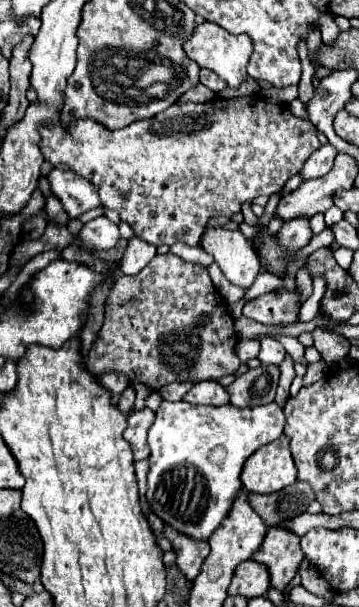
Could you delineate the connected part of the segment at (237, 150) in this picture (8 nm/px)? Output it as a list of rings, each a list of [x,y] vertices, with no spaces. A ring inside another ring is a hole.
[[[253,94],[253,96],[241,96],[241,98],[229,98],[229,100],[227,98],[215,98],[215,100],[205,102],[205,104],[193,104],[193,102],[183,104],[183,106],[175,104],[175,106],[167,108],[165,112],[161,112],[159,116],[155,116],[151,120],[135,120],[135,124],[129,124],[127,128],[121,128],[121,130],[115,130],[115,132],[103,128],[95,120],[79,120],[79,122],[71,124],[71,128],[63,128],[61,124],[43,128],[41,136],[43,136],[41,150],[43,150],[45,160],[49,160],[55,168],[71,170],[77,176],[83,176],[85,180],[89,180],[95,186],[97,194],[99,194],[101,206],[115,210],[121,216],[121,220],[127,222],[133,228],[133,232],[137,236],[141,236],[145,242],[149,242],[153,246],[161,246],[161,244],[169,244],[171,246],[175,242],[183,242],[187,246],[197,246],[199,238],[201,238],[201,232],[205,230],[209,218],[213,218],[213,216],[227,216],[227,218],[231,218],[233,214],[239,212],[239,208],[243,206],[243,202],[253,200],[257,196],[271,196],[271,194],[279,192],[289,178],[293,178],[295,174],[299,174],[299,170],[303,168],[305,160],[313,152],[317,152],[321,148],[321,142],[319,142],[319,136],[315,132],[315,126],[307,118],[297,118],[297,116],[293,116],[289,112],[287,106],[265,102],[257,94]]]

